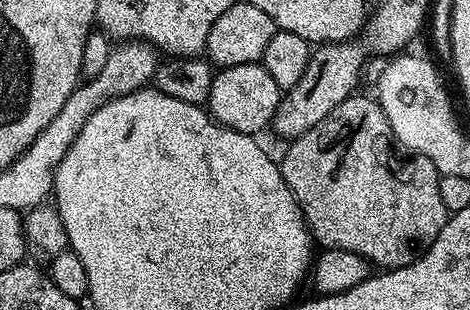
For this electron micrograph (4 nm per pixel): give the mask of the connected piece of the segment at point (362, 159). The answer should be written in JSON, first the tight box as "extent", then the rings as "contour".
{"extent":[280,96,448,271],"contour":[[[373,96],[344,99],[316,127],[304,131],[304,135],[293,138],[287,145],[290,146],[286,154],[280,157],[282,178],[298,200],[311,238],[317,244],[319,241],[322,249],[356,251],[371,266],[389,271],[423,257],[436,235],[440,235],[448,214],[440,199],[438,169],[432,159],[395,142],[392,127]]]}

